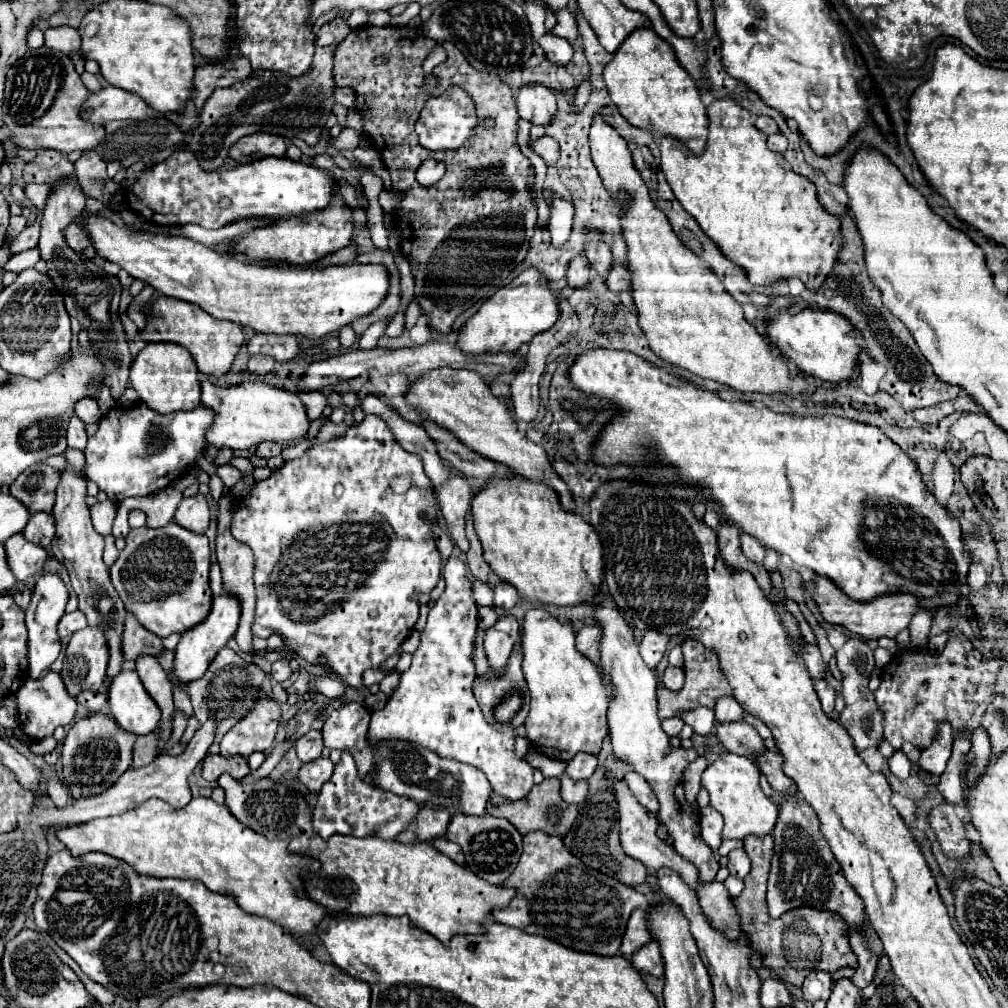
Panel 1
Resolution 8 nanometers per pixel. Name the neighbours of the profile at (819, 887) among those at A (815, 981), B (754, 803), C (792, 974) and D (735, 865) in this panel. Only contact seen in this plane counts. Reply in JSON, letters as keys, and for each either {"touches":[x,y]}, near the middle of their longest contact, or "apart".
{"A":"apart","B":{"touches":[777,816]},"C":{"touches":[794,907]},"D":"apart"}

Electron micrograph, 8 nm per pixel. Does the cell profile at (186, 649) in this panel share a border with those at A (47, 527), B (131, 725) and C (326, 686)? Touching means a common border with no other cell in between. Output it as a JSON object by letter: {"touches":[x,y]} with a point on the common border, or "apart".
{"A":"apart","B":"apart","C":"apart"}

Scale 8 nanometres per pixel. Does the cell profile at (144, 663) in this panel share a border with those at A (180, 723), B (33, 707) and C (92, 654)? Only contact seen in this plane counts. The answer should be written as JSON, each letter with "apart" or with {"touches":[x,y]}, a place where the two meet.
{"A":{"touches":[172,730]},"B":"apart","C":"apart"}

